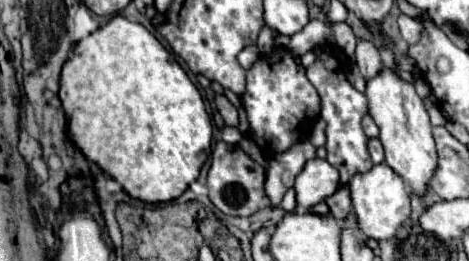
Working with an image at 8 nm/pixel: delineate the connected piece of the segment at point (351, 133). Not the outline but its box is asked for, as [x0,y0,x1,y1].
[307,45,373,187]

